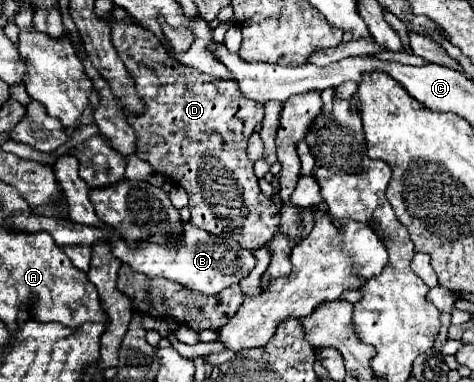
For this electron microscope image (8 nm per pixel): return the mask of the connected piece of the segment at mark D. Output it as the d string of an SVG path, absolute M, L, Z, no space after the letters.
M114 20L110 30L112 44L144 102L140 114L128 114L122 100L116 98L118 110L138 136L136 156L188 192L190 220L198 228L234 236L248 250L270 242L278 230L278 208L260 192L246 150L248 136L264 118L264 106L246 98L234 80L214 80L178 64L140 24Z

